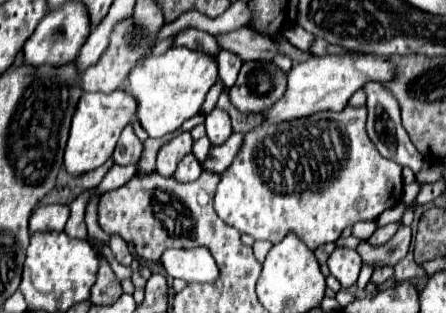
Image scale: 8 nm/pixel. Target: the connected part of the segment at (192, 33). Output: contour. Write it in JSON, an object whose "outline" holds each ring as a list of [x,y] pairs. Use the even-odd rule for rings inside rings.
{"outline":[[[194,27],[180,31],[180,33],[176,35],[174,45],[188,47],[188,49],[192,49],[192,51],[202,51],[202,53],[214,57],[214,59],[218,57],[218,45],[216,45],[214,37],[208,35],[208,33],[204,33],[204,31],[198,31],[198,29],[194,29]]]}

